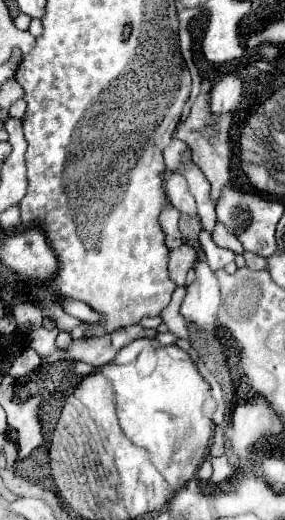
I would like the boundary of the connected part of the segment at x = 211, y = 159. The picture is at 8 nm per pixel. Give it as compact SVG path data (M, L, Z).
M203 91L199 95L199 99L195 101L189 119L183 123L183 127L177 127L177 139L185 141L189 151L191 151L191 161L205 173L205 177L211 183L211 197L213 201L217 201L221 187L229 181L229 165L231 165L231 143L229 143L229 131L233 125L233 117L231 113L221 113L221 131L219 131L219 115L211 113L209 109L209 99L211 99L211 91Z

